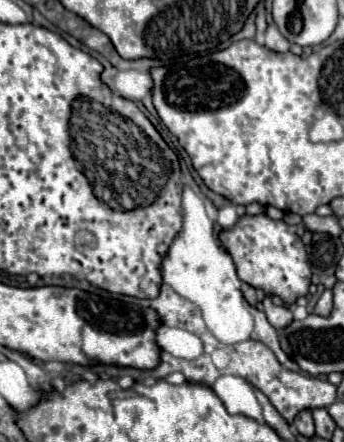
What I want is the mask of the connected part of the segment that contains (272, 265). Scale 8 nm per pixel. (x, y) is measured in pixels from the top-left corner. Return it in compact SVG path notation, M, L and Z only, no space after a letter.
M243 215L231 229L223 229L219 239L231 255L237 277L255 289L263 289L267 295L281 297L287 305L295 303L297 297L305 297L311 285L311 269L307 263L307 251L301 237L289 231L285 221L275 221L261 215Z

